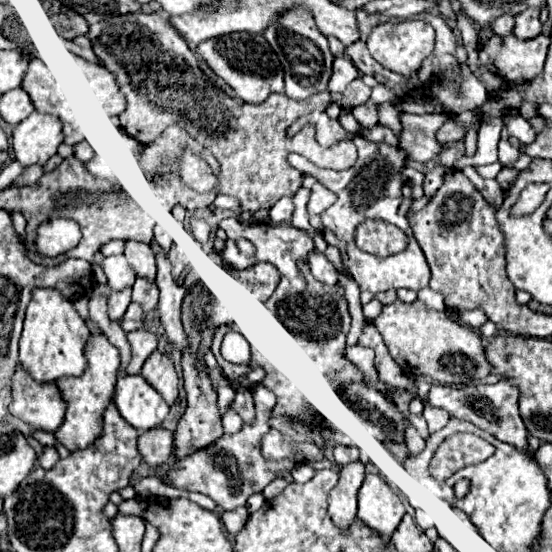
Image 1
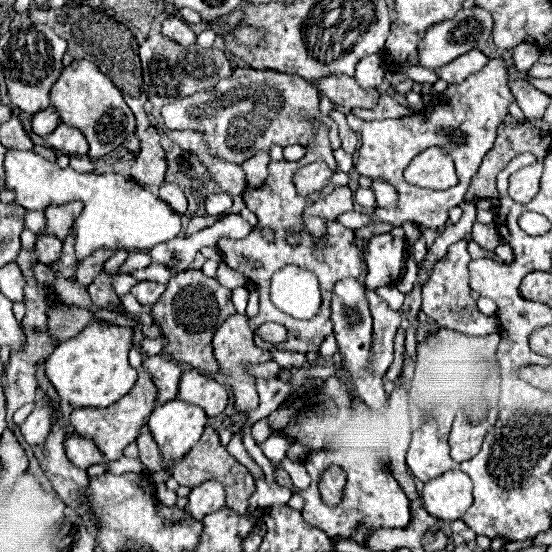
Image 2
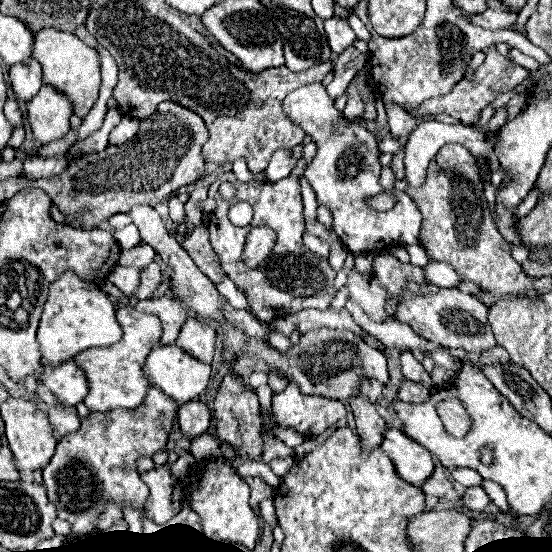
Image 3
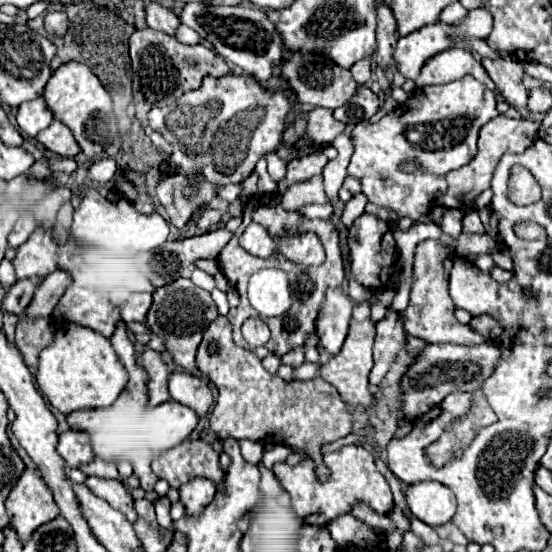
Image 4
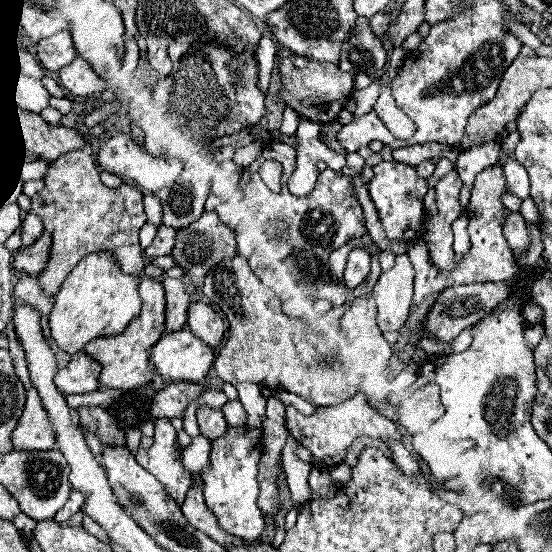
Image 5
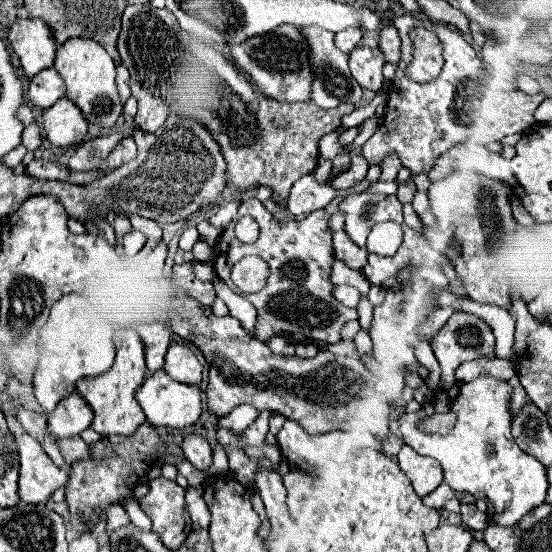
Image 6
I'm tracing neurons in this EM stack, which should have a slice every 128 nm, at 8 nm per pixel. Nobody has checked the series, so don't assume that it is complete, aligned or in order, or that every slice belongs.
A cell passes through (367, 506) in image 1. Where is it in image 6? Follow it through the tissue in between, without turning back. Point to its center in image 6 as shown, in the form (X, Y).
(426, 476)

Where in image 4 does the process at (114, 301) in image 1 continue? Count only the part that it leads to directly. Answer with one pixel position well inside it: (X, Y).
(161, 267)

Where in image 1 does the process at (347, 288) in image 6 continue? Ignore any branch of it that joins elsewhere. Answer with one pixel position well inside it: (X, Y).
(323, 270)

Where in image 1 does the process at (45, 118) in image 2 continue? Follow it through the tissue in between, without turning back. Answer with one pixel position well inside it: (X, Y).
(15, 106)

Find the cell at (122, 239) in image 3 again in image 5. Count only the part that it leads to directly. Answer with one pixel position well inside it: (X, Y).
(121, 156)

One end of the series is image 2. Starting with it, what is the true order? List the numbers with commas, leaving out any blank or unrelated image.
2, 4, 5, 6, 3, 1

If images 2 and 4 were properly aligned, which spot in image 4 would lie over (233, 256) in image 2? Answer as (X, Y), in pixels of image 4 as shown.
(219, 262)

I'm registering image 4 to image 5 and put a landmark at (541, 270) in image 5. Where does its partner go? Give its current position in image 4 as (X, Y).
(537, 332)

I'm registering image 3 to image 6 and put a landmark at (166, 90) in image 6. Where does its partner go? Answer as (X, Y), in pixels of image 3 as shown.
(154, 72)

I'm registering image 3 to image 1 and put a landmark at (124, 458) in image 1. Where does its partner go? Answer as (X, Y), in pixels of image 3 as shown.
(163, 423)

